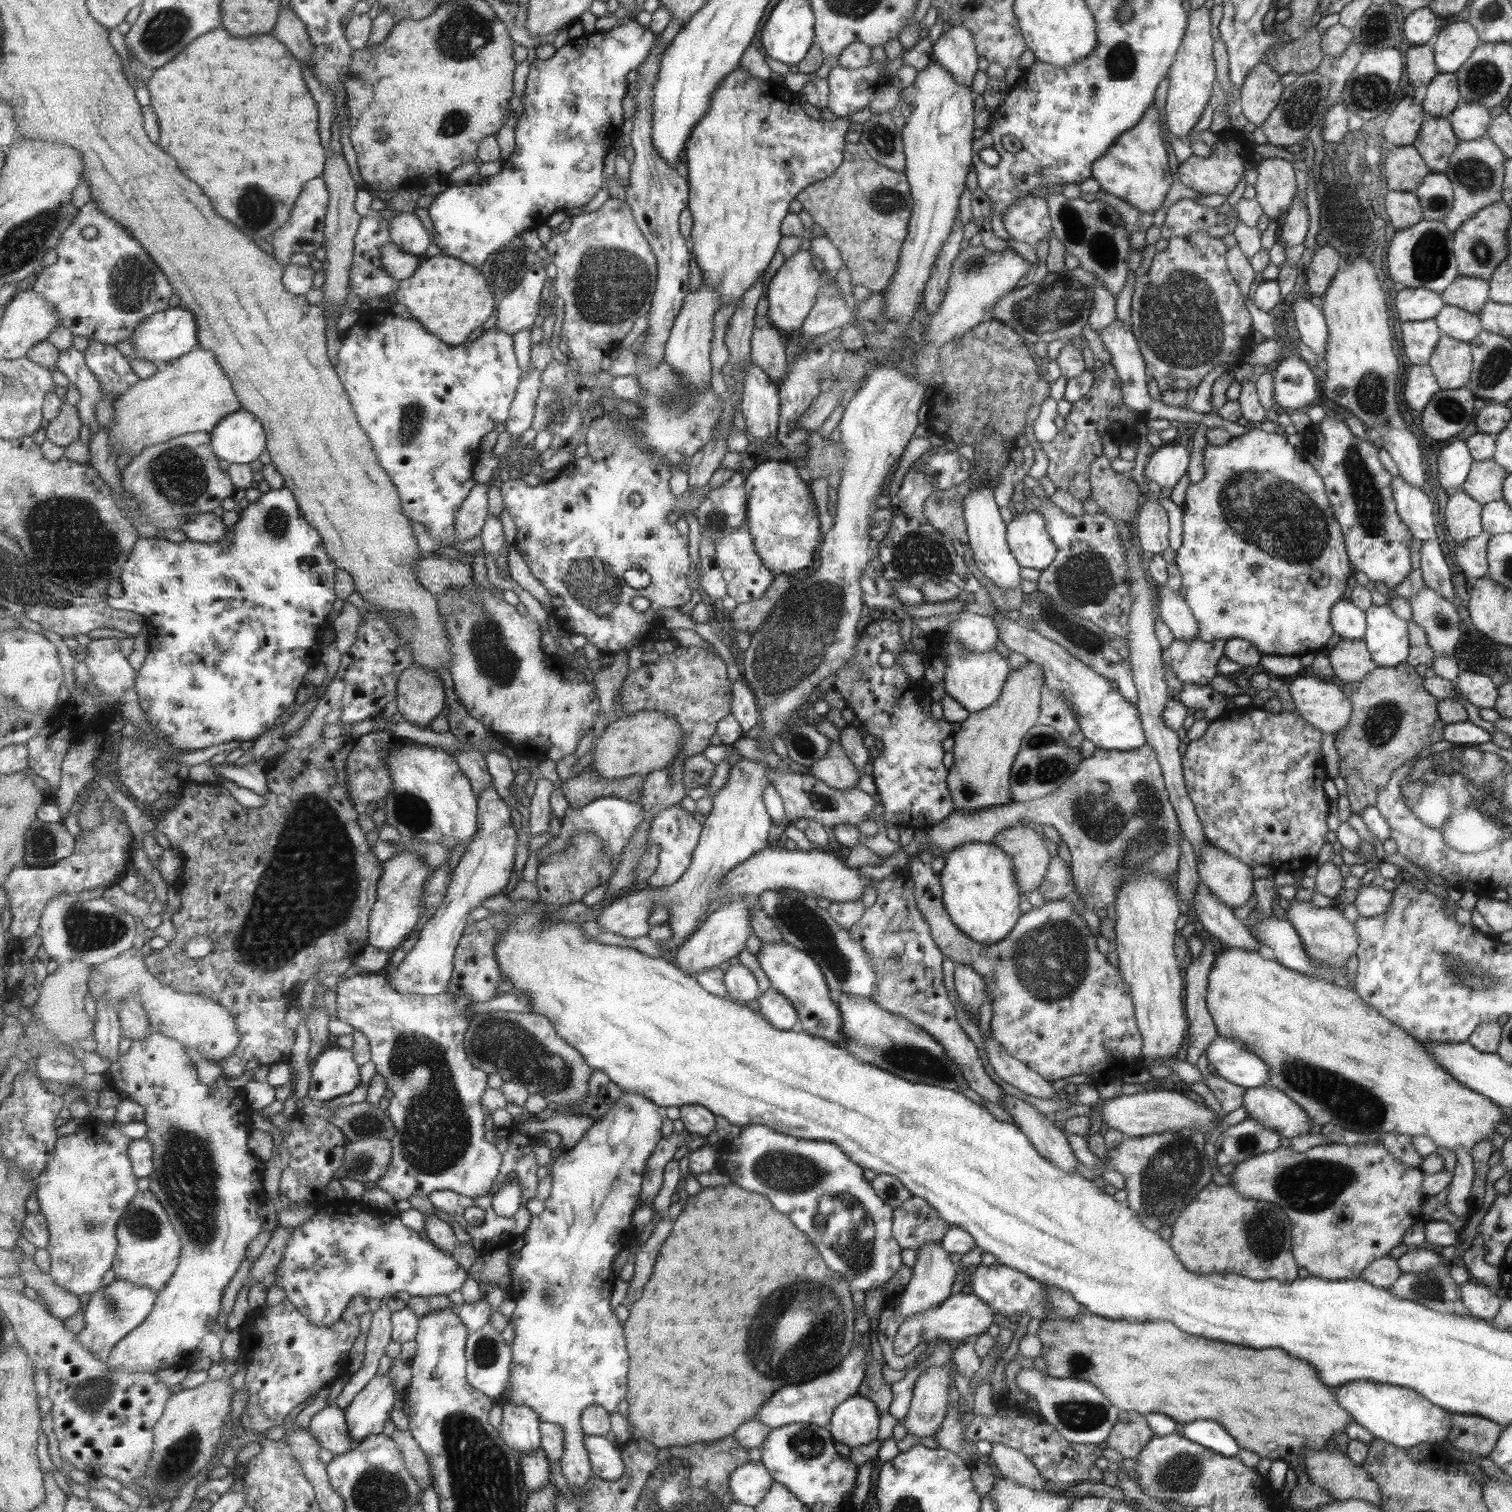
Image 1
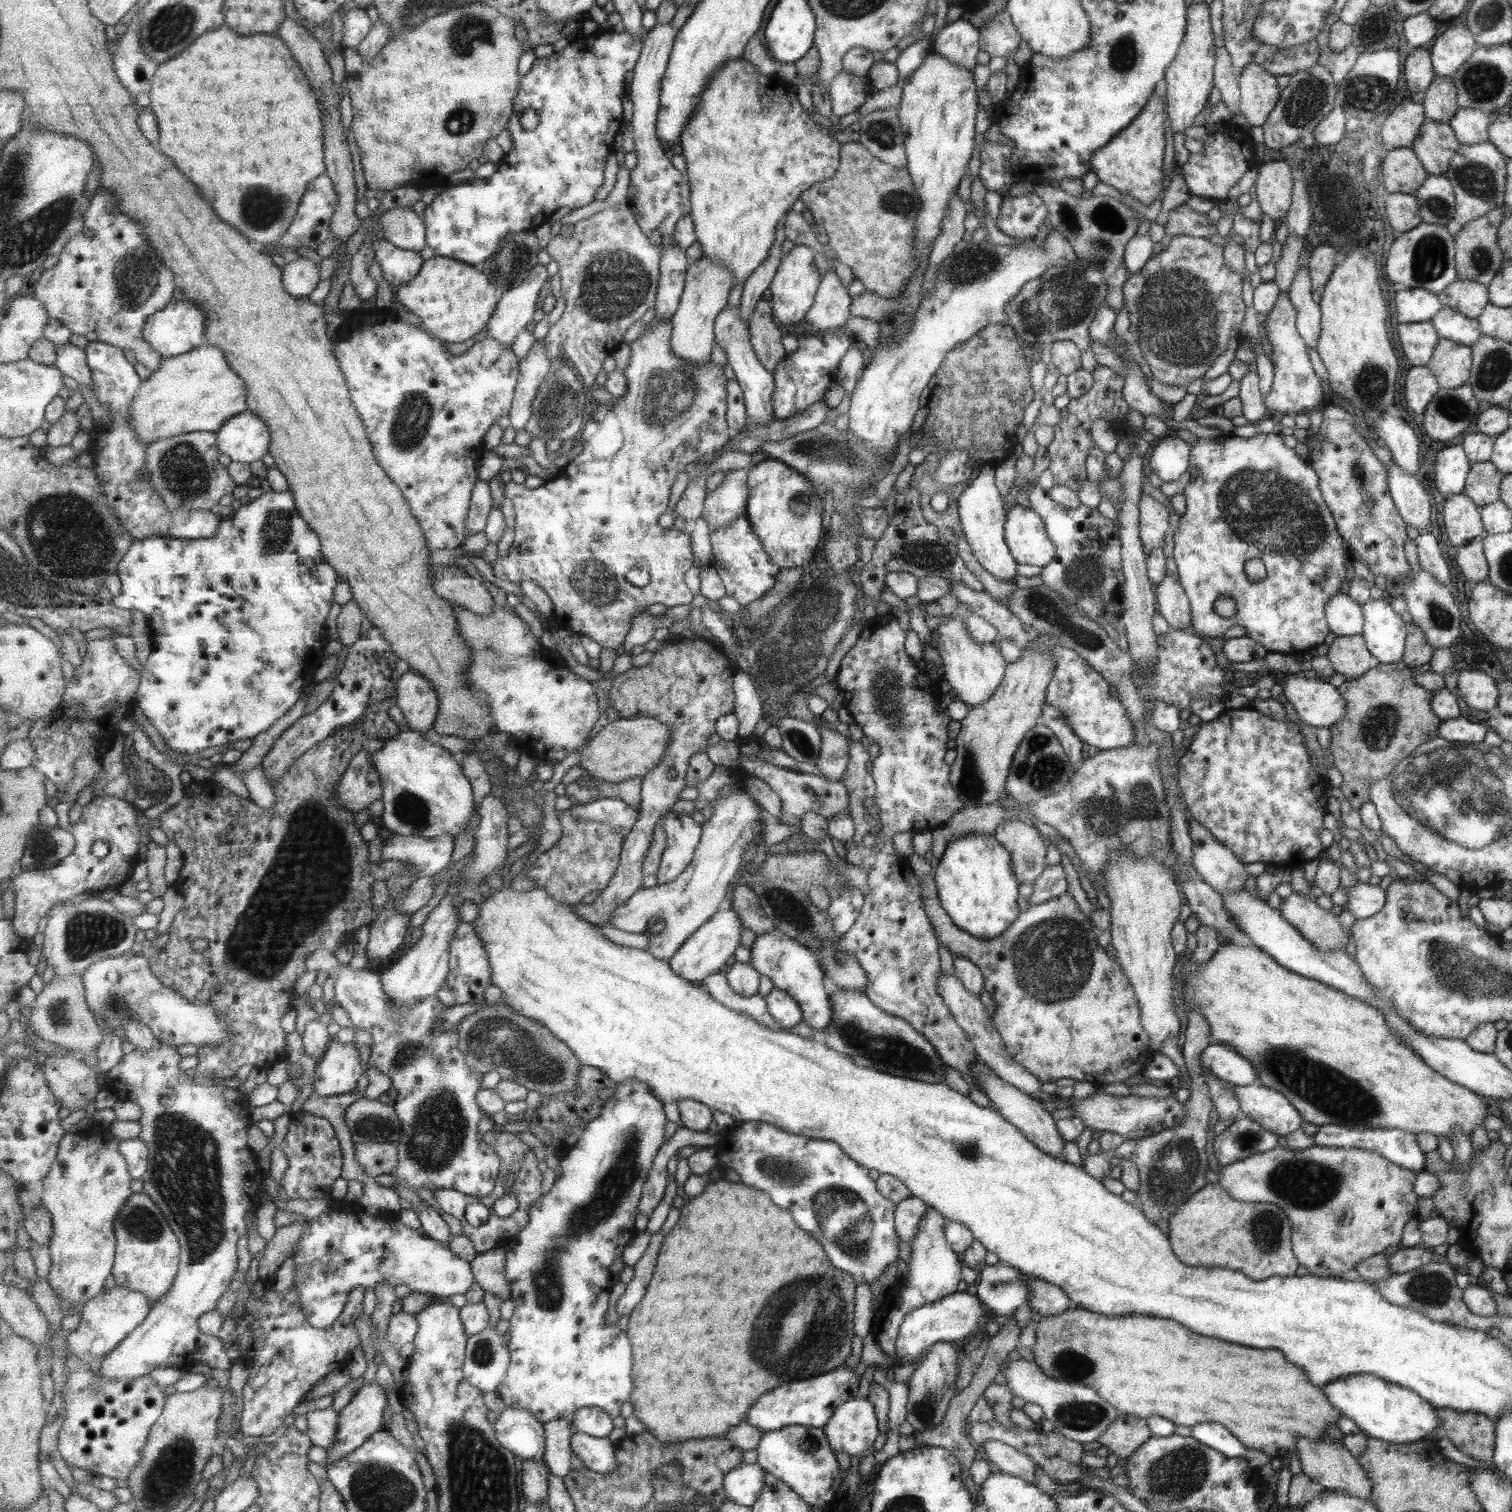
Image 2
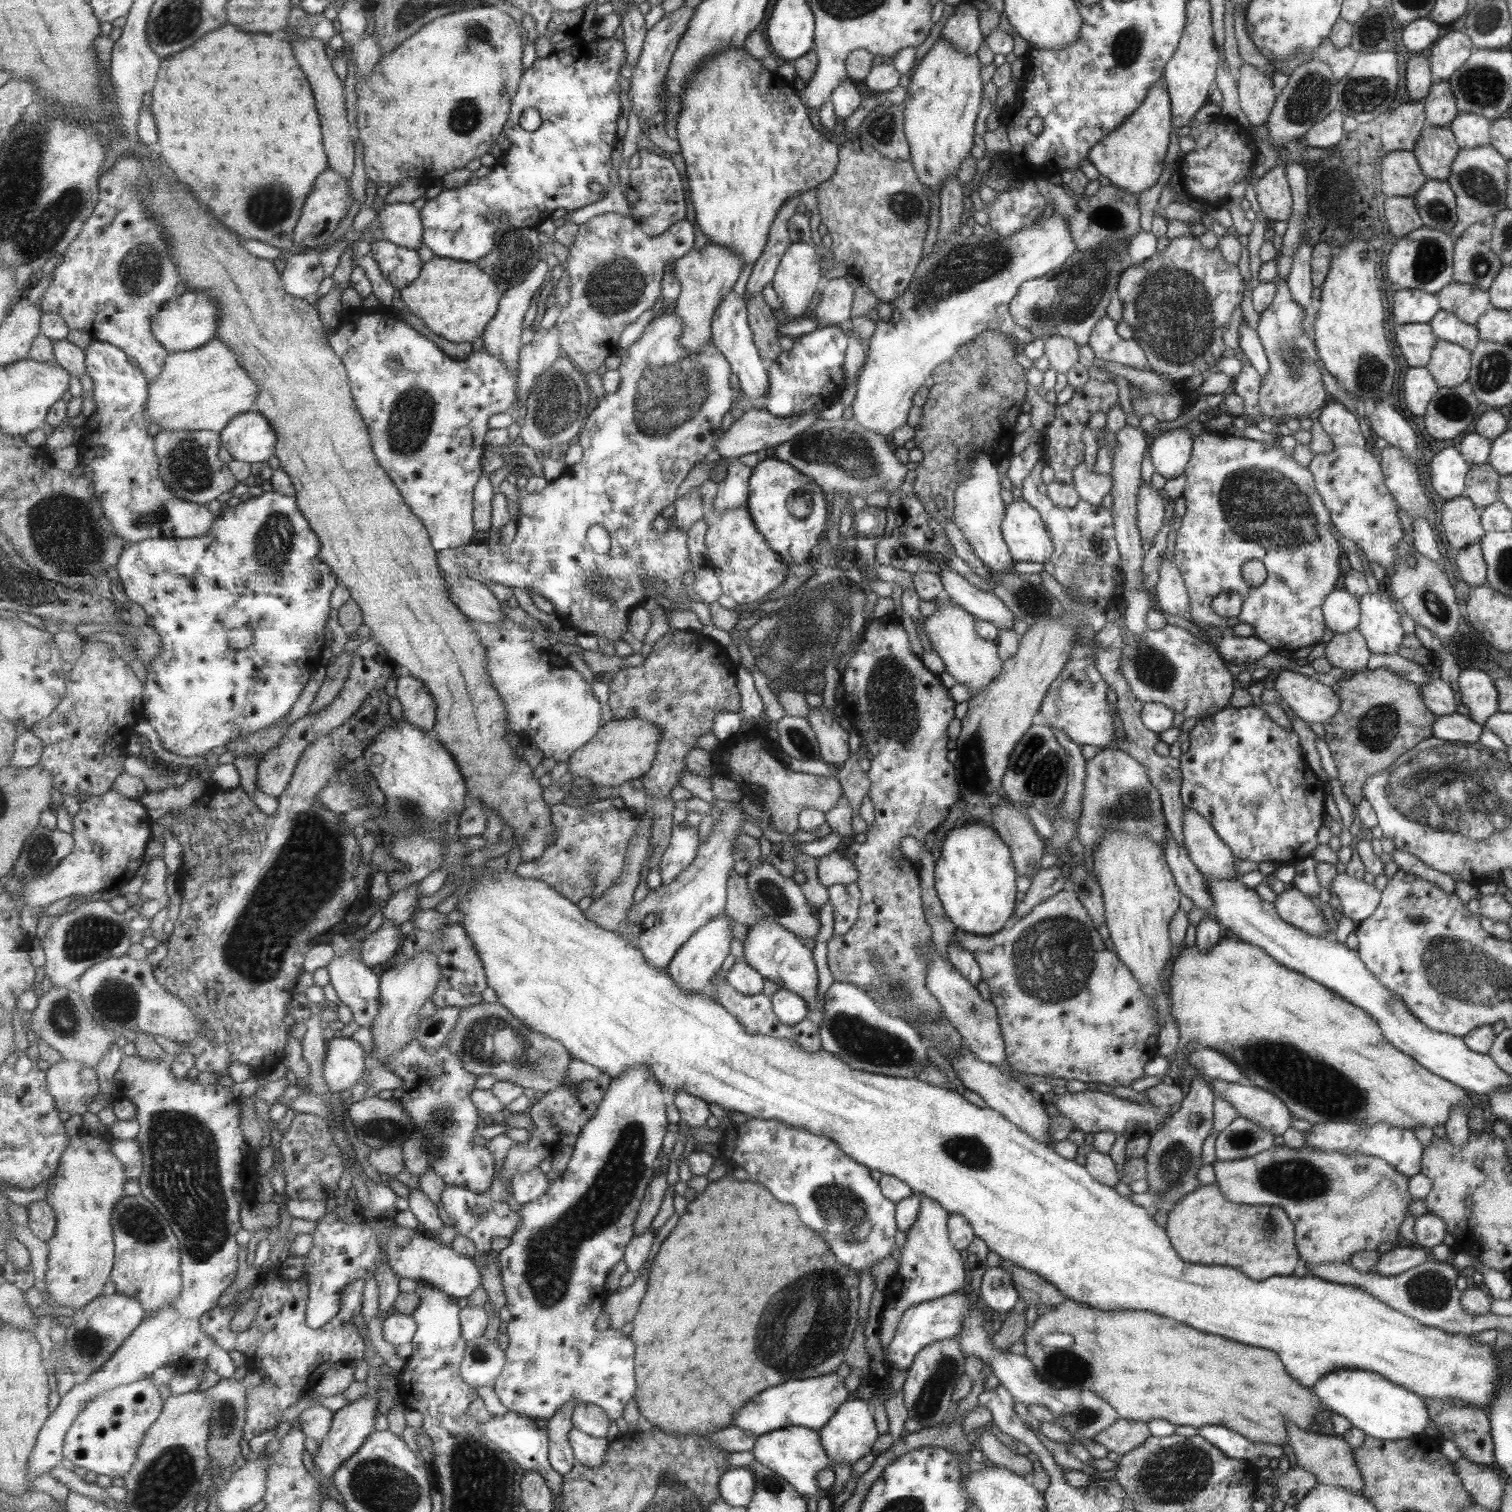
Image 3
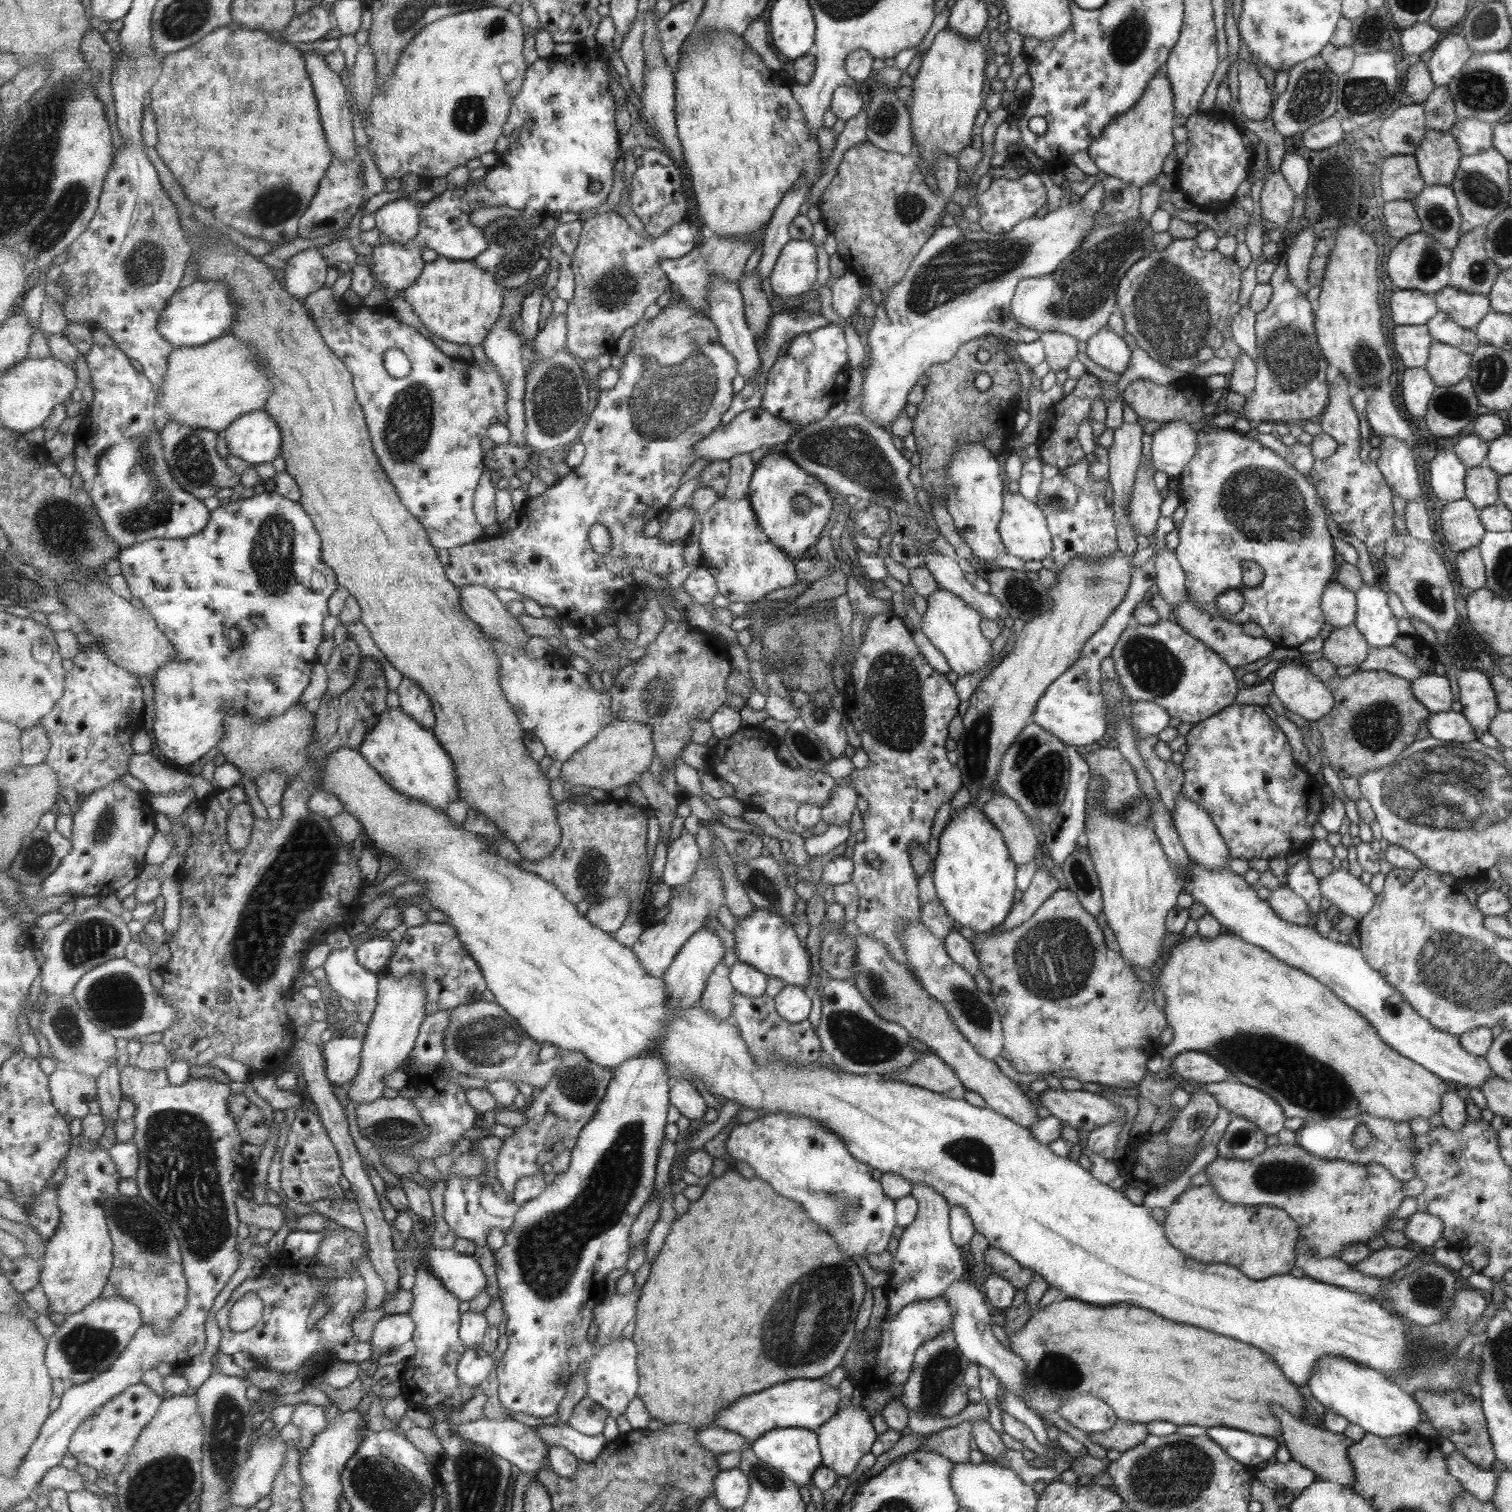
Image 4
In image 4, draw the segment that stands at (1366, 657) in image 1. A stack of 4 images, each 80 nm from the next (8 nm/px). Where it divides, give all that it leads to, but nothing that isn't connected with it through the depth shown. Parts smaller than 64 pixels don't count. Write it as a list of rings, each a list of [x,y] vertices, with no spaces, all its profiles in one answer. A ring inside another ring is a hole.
[[[1353,623],[1333,628],[1328,635],[1321,651],[1334,667],[1361,664],[1369,654],[1369,644]]]

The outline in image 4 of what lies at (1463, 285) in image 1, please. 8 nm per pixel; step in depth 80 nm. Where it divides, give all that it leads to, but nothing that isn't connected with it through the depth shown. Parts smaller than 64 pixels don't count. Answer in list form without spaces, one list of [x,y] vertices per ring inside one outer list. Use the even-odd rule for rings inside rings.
[[[1449,284],[1434,293],[1433,297],[1439,311],[1450,315],[1455,323],[1471,331],[1491,311],[1487,295],[1467,294]]]

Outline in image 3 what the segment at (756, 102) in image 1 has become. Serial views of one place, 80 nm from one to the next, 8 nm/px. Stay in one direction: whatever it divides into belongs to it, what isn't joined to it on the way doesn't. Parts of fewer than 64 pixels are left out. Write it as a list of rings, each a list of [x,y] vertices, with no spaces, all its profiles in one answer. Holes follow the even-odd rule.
[[[727,47],[716,55],[706,58],[706,61],[703,61],[698,69],[691,73],[686,87],[680,94],[682,109],[679,113],[680,117],[674,134],[677,135],[681,148],[680,154],[687,166],[691,199],[696,212],[695,220],[703,234],[709,238],[709,243],[731,249],[744,258],[744,266],[754,263],[754,260],[762,253],[771,221],[774,220],[775,213],[778,212],[787,198],[815,188],[819,183],[826,181],[834,173],[835,165],[837,165],[837,148],[833,144],[827,144],[825,140],[821,140],[821,136],[811,128],[805,105],[797,100],[798,96],[795,96],[795,93],[789,86],[779,86],[779,78],[773,72],[769,72],[758,59],[752,57],[743,47]]]

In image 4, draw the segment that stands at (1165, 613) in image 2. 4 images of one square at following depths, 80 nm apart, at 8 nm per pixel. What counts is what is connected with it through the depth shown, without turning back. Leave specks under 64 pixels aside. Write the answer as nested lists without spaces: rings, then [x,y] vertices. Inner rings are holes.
[[[1166,547],[1158,548],[1152,558],[1156,572],[1155,586],[1165,602],[1171,606],[1180,603],[1186,594],[1184,572],[1175,553]]]

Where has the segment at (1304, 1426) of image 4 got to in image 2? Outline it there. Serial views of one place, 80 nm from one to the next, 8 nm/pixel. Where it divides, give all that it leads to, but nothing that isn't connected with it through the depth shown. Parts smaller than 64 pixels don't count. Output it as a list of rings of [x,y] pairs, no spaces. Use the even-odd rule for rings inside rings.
[[[1297,1438],[1297,1444],[1299,1446],[1297,1446],[1296,1452],[1299,1463],[1301,1463],[1301,1473],[1325,1489],[1354,1495],[1355,1498],[1369,1498],[1372,1483],[1367,1477],[1366,1471],[1361,1468],[1358,1460],[1345,1447],[1343,1448],[1339,1442],[1331,1444],[1331,1442]]]

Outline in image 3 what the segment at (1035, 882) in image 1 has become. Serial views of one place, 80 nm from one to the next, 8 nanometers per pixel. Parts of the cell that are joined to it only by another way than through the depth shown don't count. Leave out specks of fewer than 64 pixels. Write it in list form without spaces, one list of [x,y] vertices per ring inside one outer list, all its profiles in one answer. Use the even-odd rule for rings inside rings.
[[[1002,796],[1000,805],[992,805],[990,826],[1010,848],[1011,861],[1019,876],[1031,878],[1039,871],[1039,860],[1043,856],[1043,840],[1035,834],[1027,816],[1019,814]]]

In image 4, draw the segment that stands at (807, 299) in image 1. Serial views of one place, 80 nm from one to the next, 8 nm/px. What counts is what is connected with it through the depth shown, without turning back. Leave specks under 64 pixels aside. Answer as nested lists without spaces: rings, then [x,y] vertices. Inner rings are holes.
[[[811,240],[787,241],[768,278],[771,290],[783,298],[797,298],[807,292],[815,282],[815,248]]]

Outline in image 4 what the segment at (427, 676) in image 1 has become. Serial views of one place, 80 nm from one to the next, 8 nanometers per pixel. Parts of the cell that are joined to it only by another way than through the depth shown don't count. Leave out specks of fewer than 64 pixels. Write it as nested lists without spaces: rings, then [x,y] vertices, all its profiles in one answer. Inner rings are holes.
[[[403,678],[396,692],[399,694],[400,707],[427,729],[436,725],[436,714],[431,697],[410,678]]]

